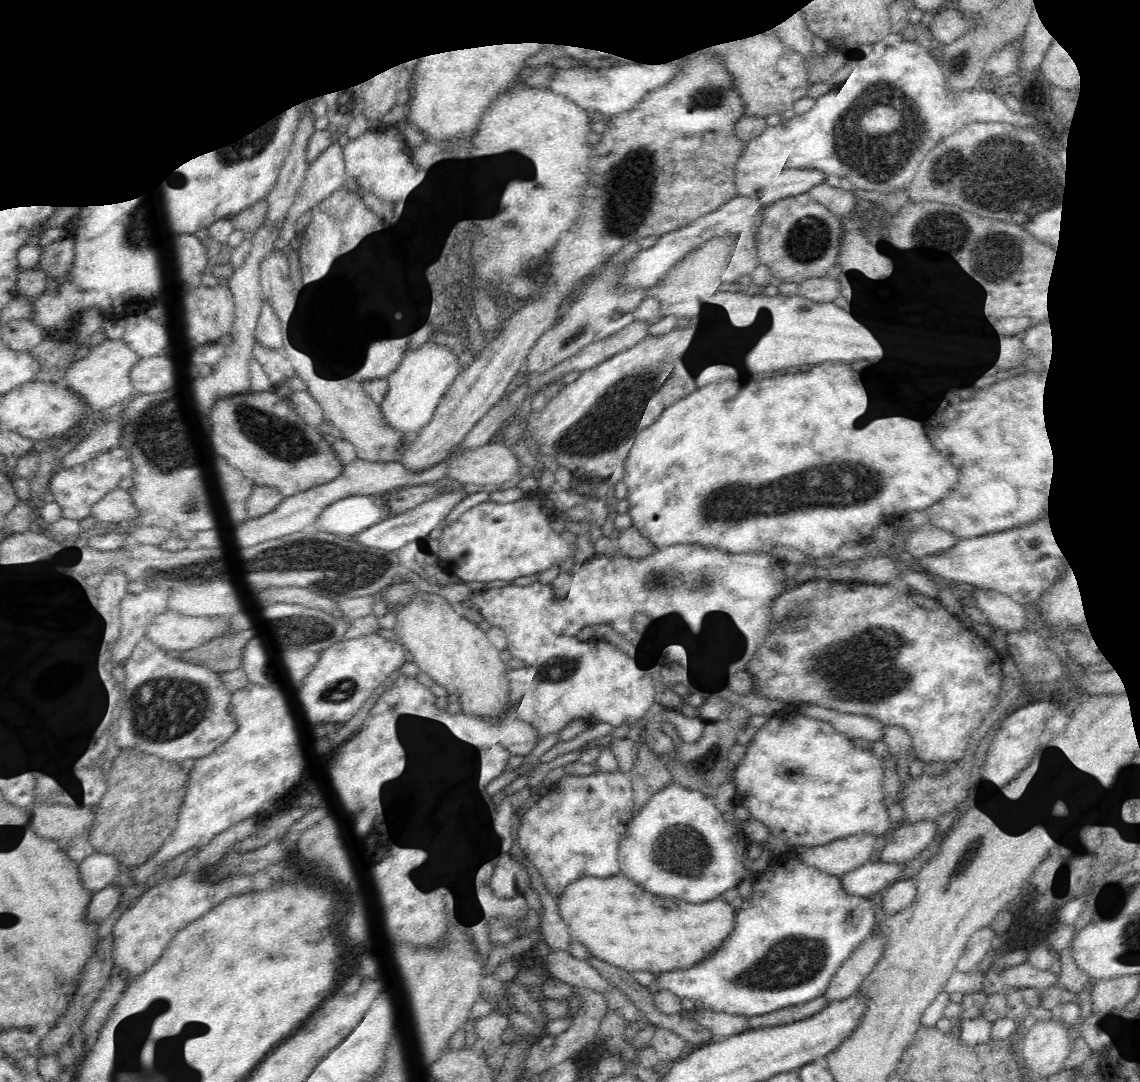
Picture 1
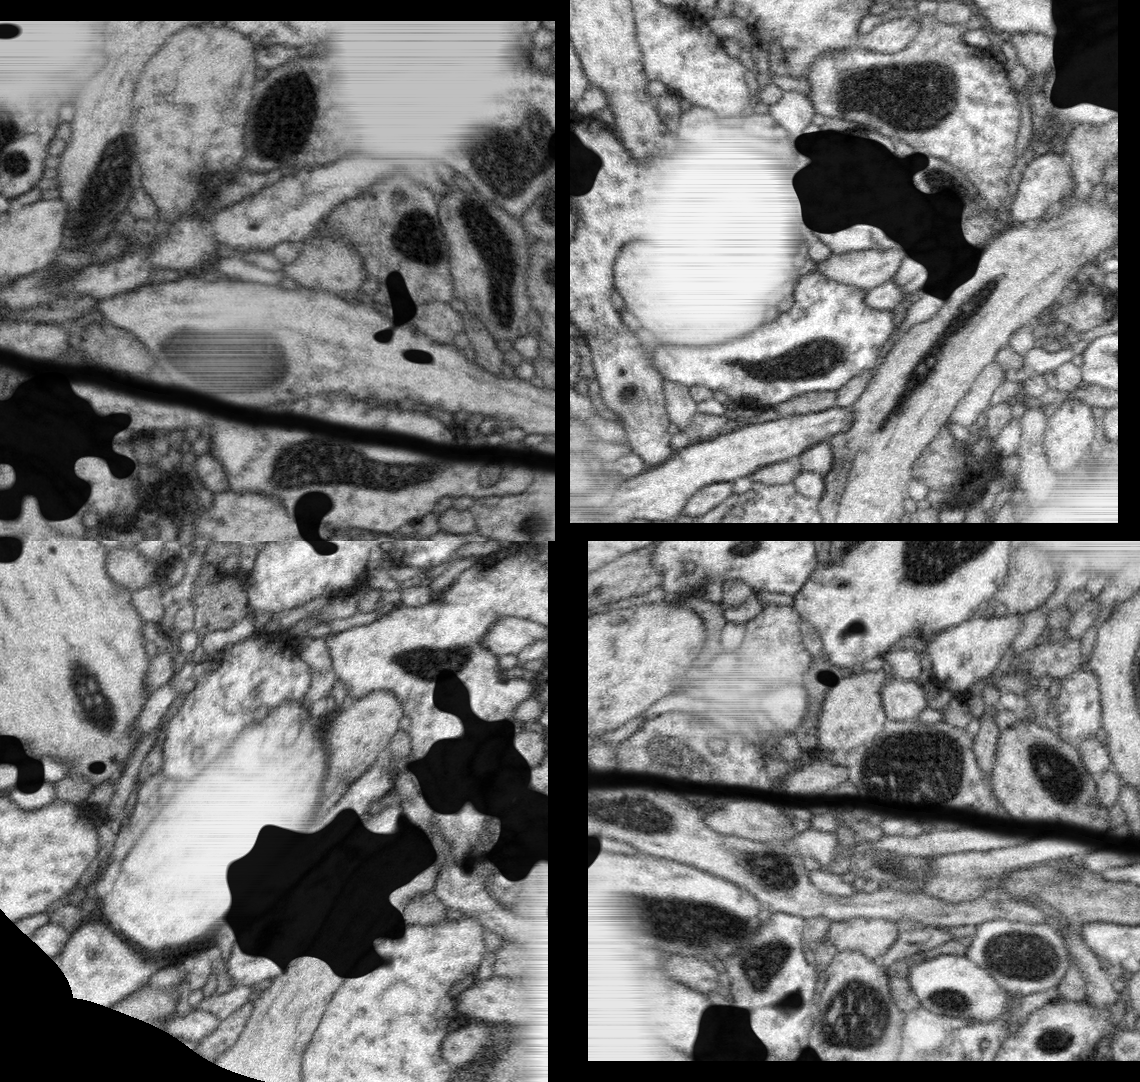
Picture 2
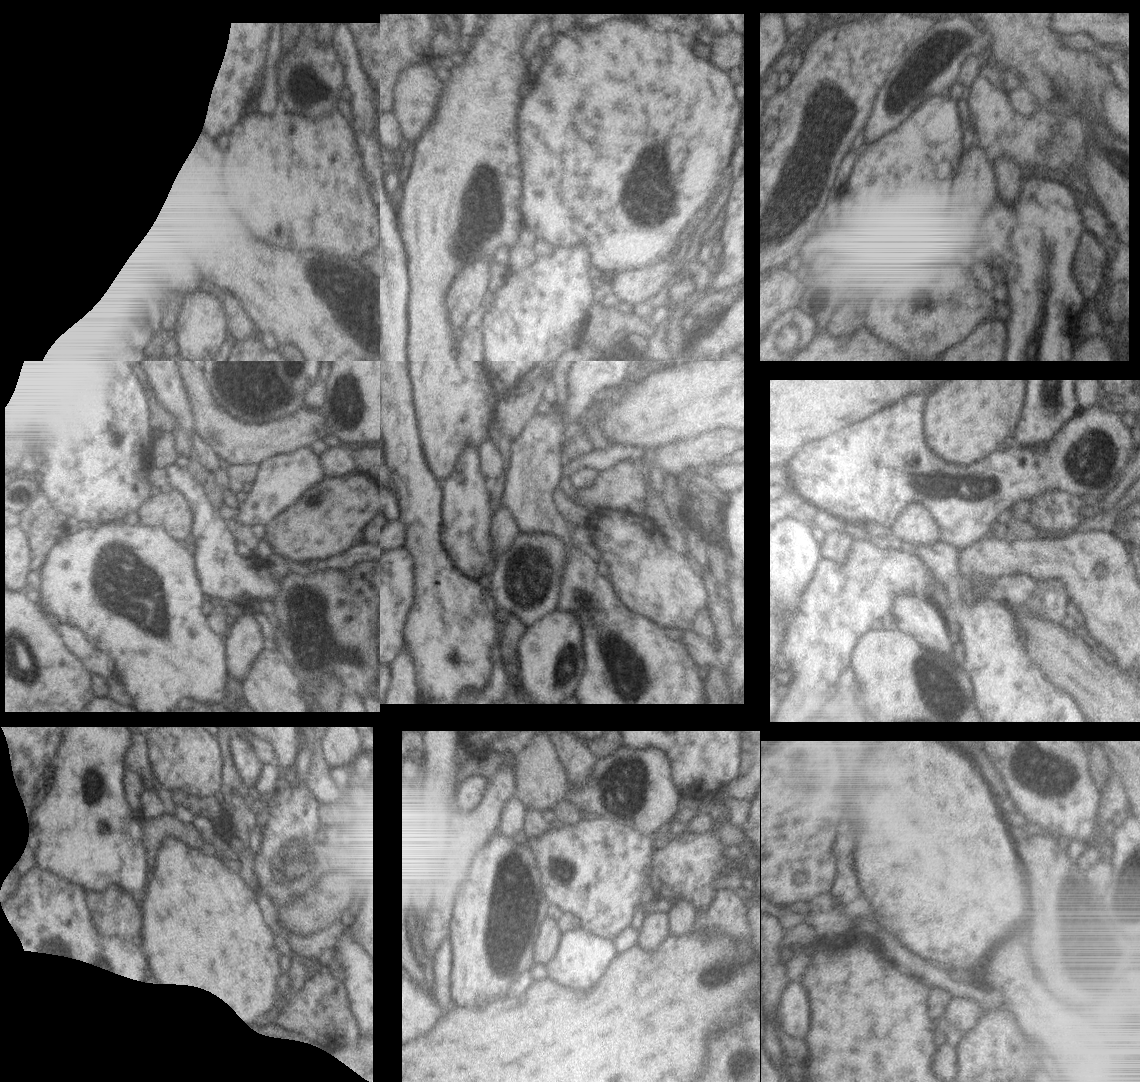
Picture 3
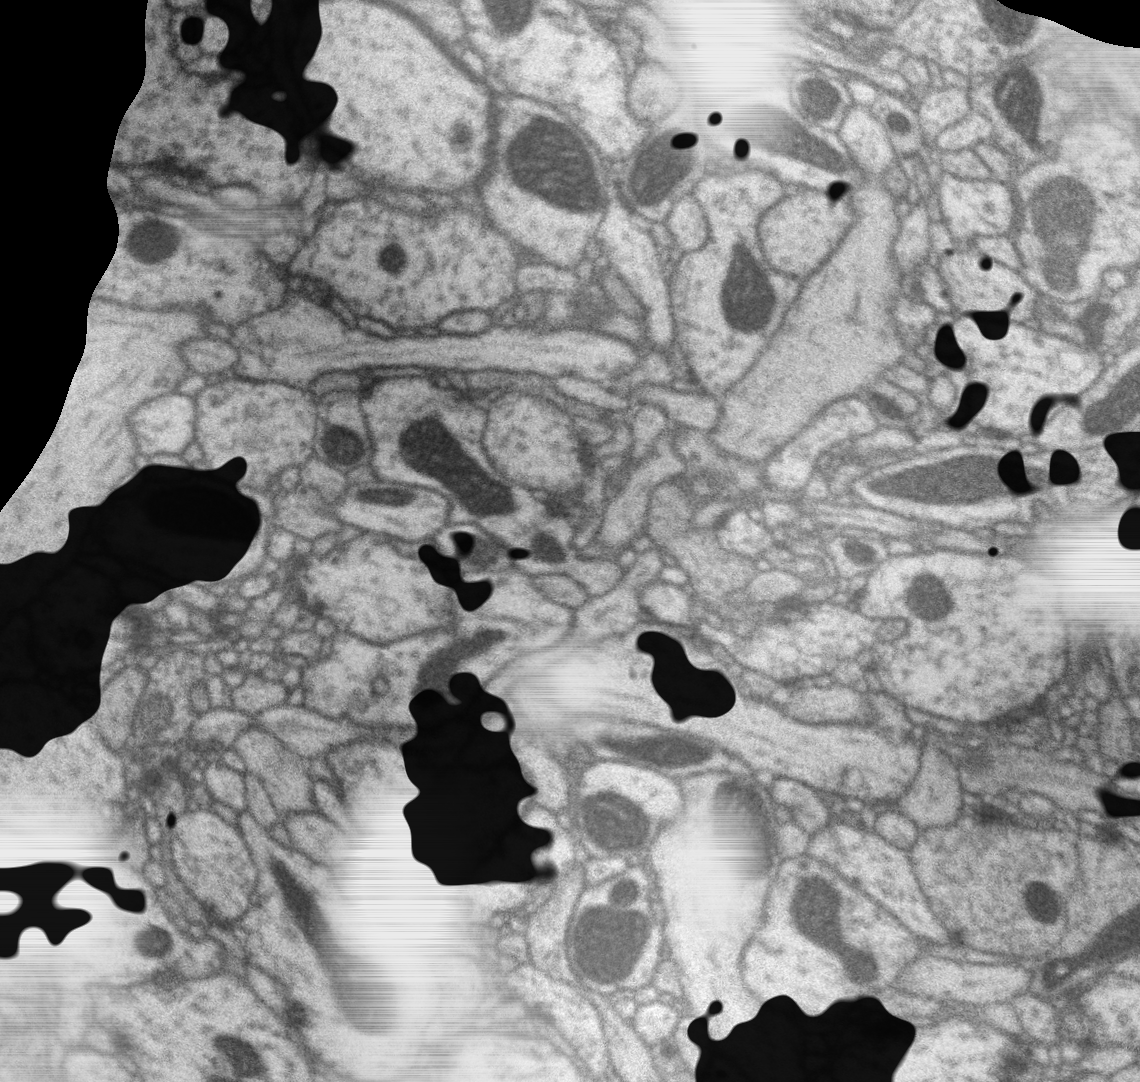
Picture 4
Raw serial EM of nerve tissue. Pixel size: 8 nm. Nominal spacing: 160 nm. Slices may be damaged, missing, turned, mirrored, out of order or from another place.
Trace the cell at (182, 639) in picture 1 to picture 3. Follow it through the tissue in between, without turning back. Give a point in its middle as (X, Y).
(541, 780)

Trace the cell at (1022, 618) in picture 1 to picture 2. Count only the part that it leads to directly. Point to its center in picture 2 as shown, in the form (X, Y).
(1037, 53)

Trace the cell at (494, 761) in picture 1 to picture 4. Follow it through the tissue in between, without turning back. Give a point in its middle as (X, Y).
(296, 343)

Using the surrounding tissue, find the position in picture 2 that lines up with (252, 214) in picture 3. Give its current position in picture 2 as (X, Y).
(154, 80)

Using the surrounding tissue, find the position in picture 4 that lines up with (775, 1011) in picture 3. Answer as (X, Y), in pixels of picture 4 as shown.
(222, 210)

